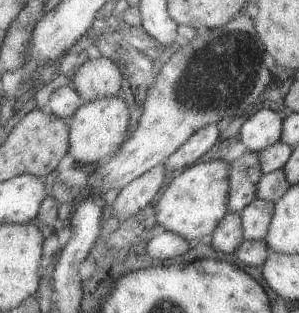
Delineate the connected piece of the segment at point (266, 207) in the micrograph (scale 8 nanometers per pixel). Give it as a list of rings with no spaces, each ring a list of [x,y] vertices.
[[[255,199],[240,212],[242,231],[245,239],[263,240],[269,230],[274,203]]]

